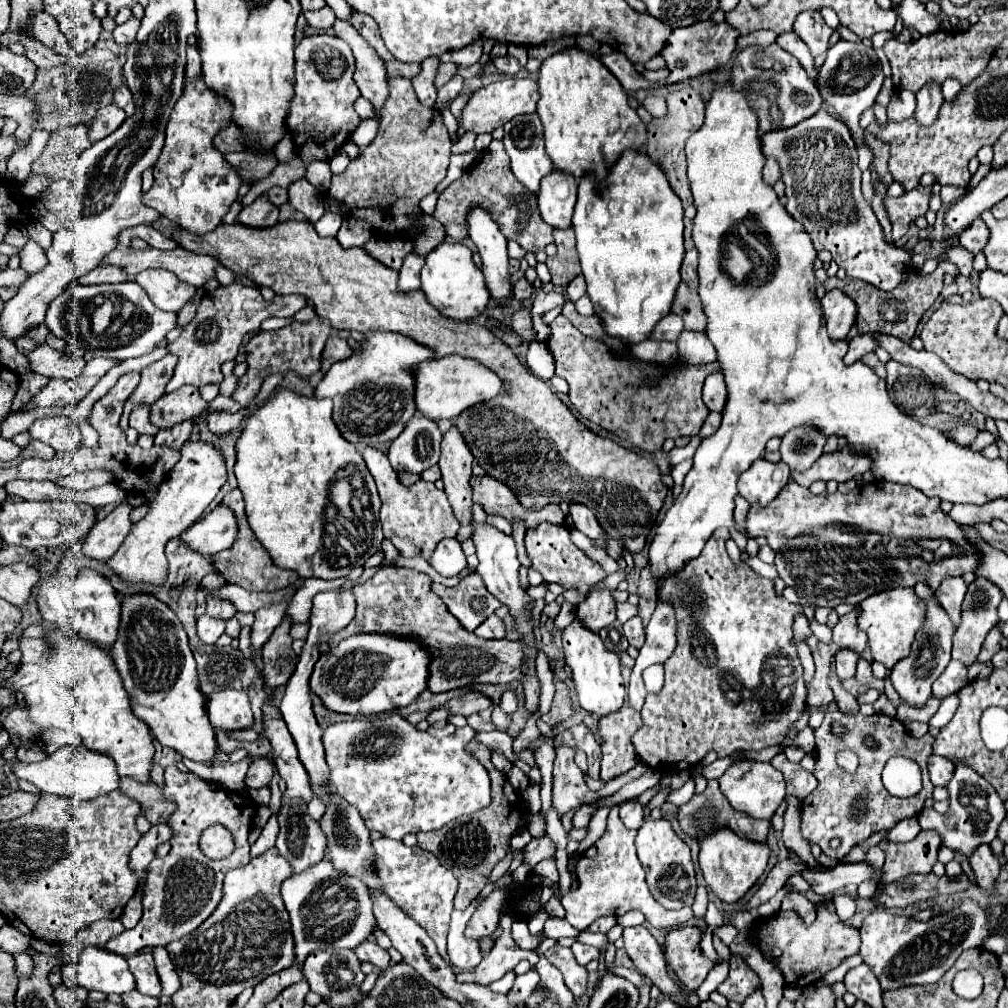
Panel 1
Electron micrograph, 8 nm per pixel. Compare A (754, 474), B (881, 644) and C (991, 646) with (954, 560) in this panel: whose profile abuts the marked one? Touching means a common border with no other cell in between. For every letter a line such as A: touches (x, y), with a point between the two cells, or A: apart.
A: touches (774, 497)
B: touches (884, 591)
C: apart

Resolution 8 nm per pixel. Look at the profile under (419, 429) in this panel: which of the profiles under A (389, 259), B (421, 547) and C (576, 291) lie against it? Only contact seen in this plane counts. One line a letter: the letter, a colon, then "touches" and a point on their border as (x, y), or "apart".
A: apart
B: touches (391, 464)
C: apart

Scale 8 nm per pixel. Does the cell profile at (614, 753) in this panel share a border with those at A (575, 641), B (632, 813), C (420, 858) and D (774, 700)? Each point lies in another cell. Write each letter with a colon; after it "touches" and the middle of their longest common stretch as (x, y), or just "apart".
A: touches (612, 711)
B: apart
C: apart
D: touches (634, 734)

